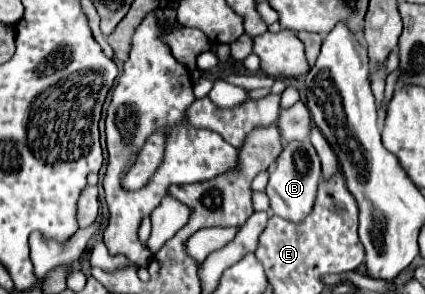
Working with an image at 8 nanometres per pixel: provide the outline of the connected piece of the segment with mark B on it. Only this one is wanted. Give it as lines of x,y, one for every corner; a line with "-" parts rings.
309,140
303,142
287,142
283,146
283,152
277,156
275,170
269,176
267,184
267,196
269,196
269,206
275,216
287,218
291,222
301,222
309,212
317,196
317,184
321,180
321,162
319,156

